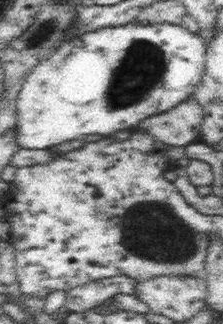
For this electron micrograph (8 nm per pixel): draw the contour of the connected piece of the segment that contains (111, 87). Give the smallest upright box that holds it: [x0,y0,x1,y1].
[16,19,207,149]

